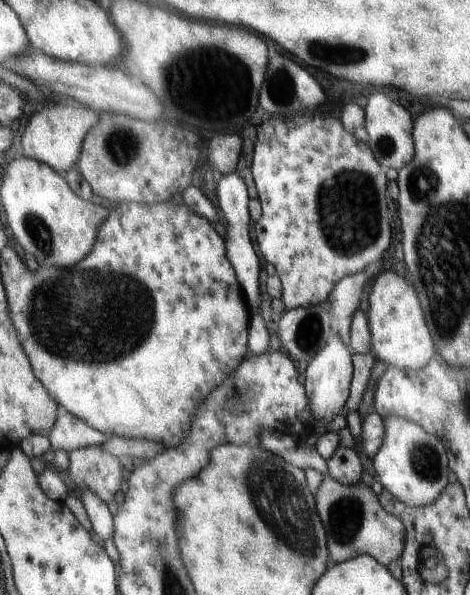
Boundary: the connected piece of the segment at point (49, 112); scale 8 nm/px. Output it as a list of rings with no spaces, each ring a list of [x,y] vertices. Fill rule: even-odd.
[[[55,105],[37,111],[22,136],[24,155],[51,165],[62,174],[78,165],[87,134],[97,124],[97,113],[89,107]]]

